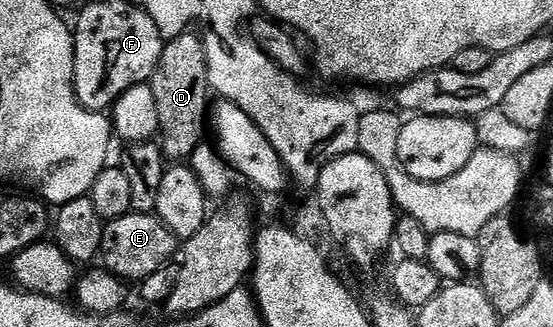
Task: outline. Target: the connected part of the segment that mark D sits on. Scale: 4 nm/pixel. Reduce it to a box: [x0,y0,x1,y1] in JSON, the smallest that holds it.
[149,32,209,161]

